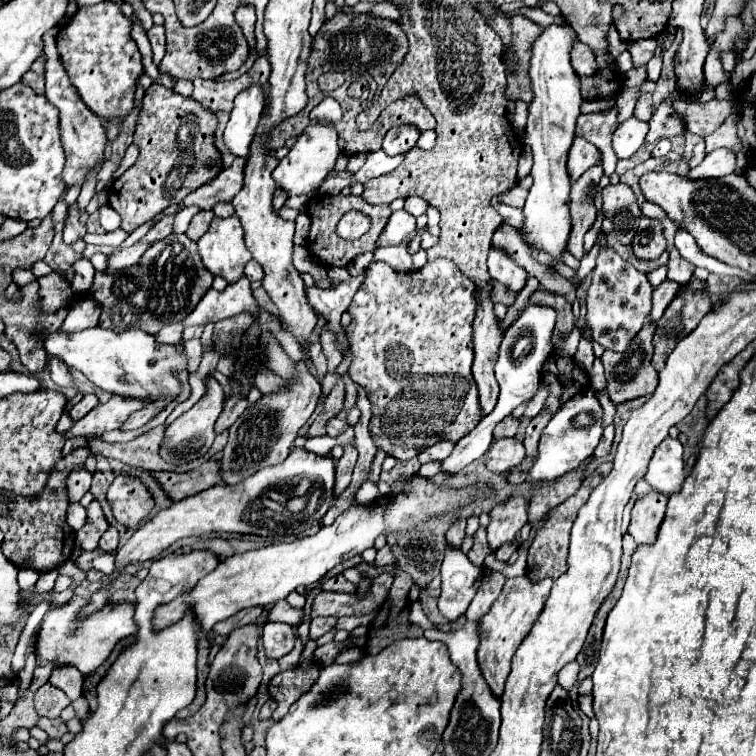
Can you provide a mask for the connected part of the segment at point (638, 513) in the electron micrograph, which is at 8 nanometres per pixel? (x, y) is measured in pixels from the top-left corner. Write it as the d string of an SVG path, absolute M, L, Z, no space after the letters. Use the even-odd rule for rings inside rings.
M648 492L638 498L632 508L632 520L628 532L636 540L636 544L650 544L656 538L656 530L664 520L668 498L660 496L660 492Z

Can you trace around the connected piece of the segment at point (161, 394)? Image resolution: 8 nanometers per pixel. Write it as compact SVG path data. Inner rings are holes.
M94 326L72 334L56 330L46 334L44 348L48 354L64 360L70 368L76 368L82 374L86 374L86 378L96 386L100 386L102 390L124 398L138 398L144 402L148 400L144 408L128 416L128 420L122 424L122 430L142 428L156 414L160 414L168 404L172 404L182 390L182 382L176 378L176 372L188 370L186 352L178 350L172 344L160 344L154 334L148 334L136 328L114 332L114 330Z

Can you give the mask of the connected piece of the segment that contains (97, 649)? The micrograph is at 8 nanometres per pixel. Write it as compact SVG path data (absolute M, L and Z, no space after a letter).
M72 596L66 604L62 604L60 608L54 608L50 612L46 612L42 624L40 624L40 634L38 634L38 658L40 664L46 662L54 662L56 666L62 664L74 664L84 676L92 674L112 652L114 644L120 638L132 636L136 632L136 624L132 620L134 614L134 606L130 602L122 602L116 604L114 608L104 608L96 614L92 614L90 618L84 620L76 620L76 612L88 604L88 598L82 596Z

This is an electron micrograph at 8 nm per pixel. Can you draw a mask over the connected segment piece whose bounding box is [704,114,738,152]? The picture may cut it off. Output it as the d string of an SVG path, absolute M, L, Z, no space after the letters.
M730 114L728 120L724 120L724 124L716 132L712 132L710 136L706 136L704 138L706 140L706 152L712 152L712 150L716 150L720 146L734 148L734 152L736 152L736 148L738 148L736 122L738 122L738 116L736 114Z

